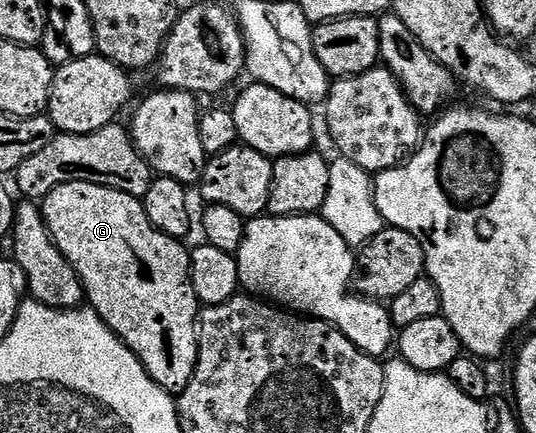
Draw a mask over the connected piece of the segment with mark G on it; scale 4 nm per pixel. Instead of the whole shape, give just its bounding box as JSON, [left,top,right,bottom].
[40,182,200,396]

